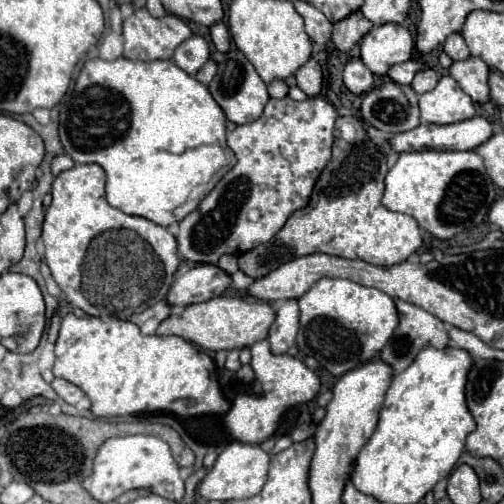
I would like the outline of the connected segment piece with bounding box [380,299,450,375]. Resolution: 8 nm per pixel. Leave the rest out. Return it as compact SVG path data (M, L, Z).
M396 301L396 309L398 309L398 315L400 315L400 323L398 323L398 329L394 331L394 335L390 337L390 341L386 343L386 347L382 349L380 353L380 359L392 367L392 375L398 375L402 373L404 369L408 369L412 365L412 361L416 359L416 355L424 349L424 347L436 347L436 349L446 349L450 345L450 337L448 337L448 329L446 325L434 317L432 313L412 305L412 303L406 303L406 301Z

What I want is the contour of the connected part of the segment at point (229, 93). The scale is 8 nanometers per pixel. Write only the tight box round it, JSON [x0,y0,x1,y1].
[208,49,270,125]

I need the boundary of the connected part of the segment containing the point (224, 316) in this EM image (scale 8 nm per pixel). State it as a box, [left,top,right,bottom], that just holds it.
[156,297,274,351]

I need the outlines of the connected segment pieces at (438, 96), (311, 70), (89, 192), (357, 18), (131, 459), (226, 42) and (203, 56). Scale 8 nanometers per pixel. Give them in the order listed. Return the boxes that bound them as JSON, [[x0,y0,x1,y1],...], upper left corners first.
[[420,75,476,123],[296,59,322,97],[42,165,180,319],[332,11,372,53],[82,435,184,503],[210,21,230,53],[172,35,210,75]]

